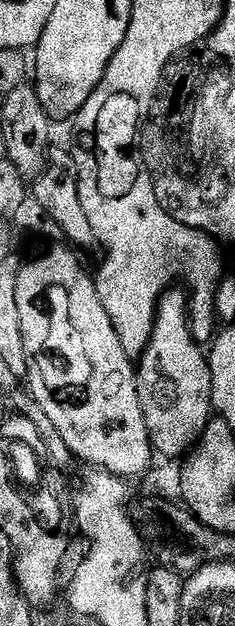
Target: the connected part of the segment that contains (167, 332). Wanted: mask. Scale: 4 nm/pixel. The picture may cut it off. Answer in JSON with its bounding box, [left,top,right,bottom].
[136,290,213,456]

